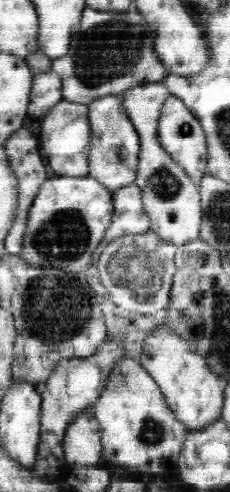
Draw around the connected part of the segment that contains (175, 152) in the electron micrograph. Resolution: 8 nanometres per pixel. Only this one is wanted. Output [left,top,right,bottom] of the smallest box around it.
[158,95,207,186]

